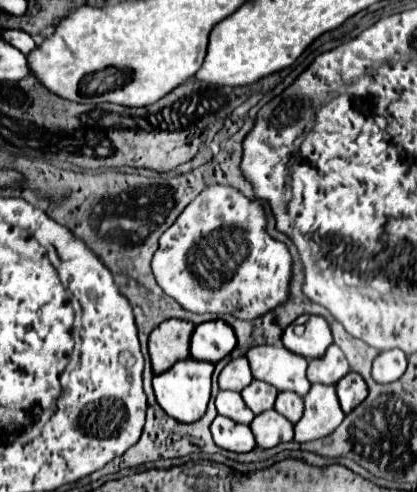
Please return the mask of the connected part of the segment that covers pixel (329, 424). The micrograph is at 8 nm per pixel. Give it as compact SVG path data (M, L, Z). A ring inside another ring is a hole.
M314 384L304 398L304 416L294 426L296 442L310 442L332 434L340 422L344 420L344 412L336 400L334 386Z

